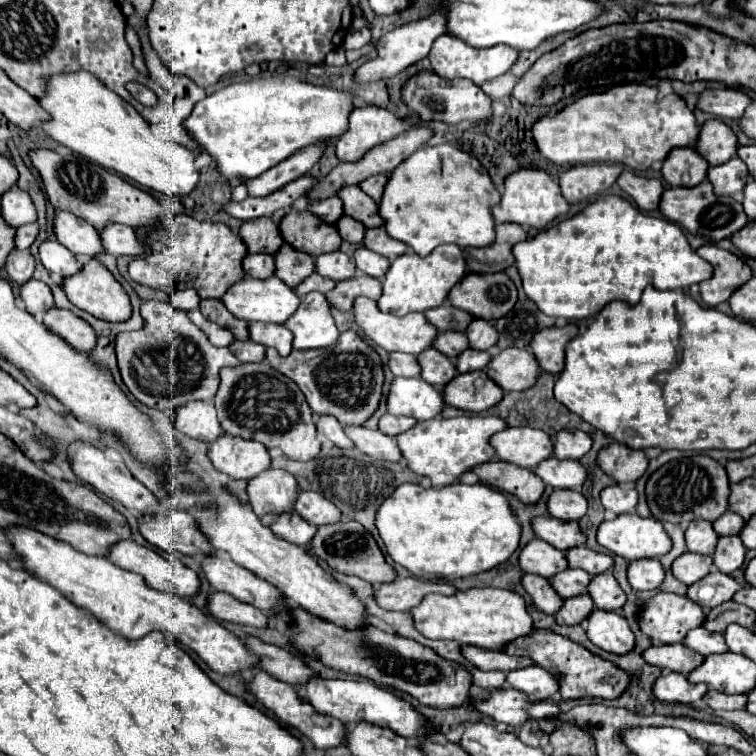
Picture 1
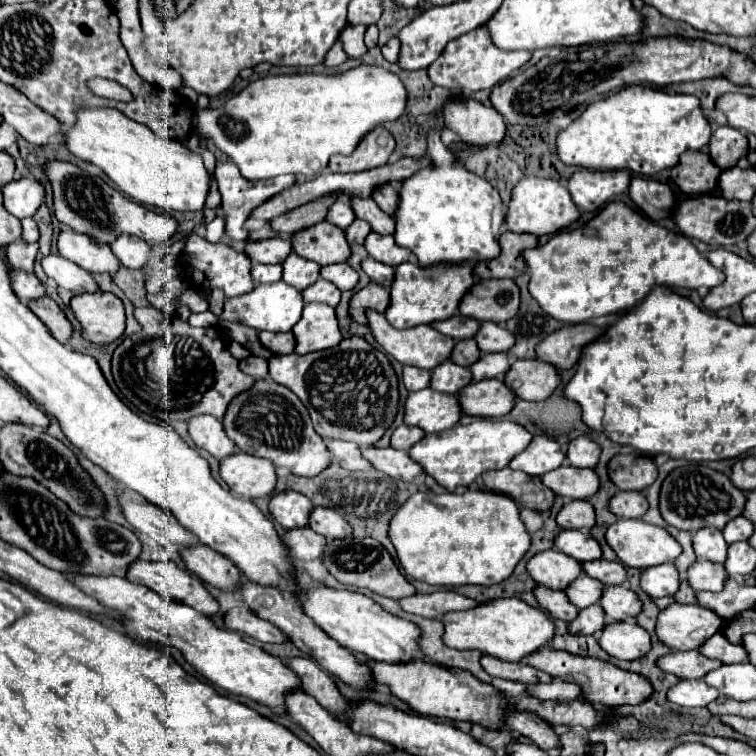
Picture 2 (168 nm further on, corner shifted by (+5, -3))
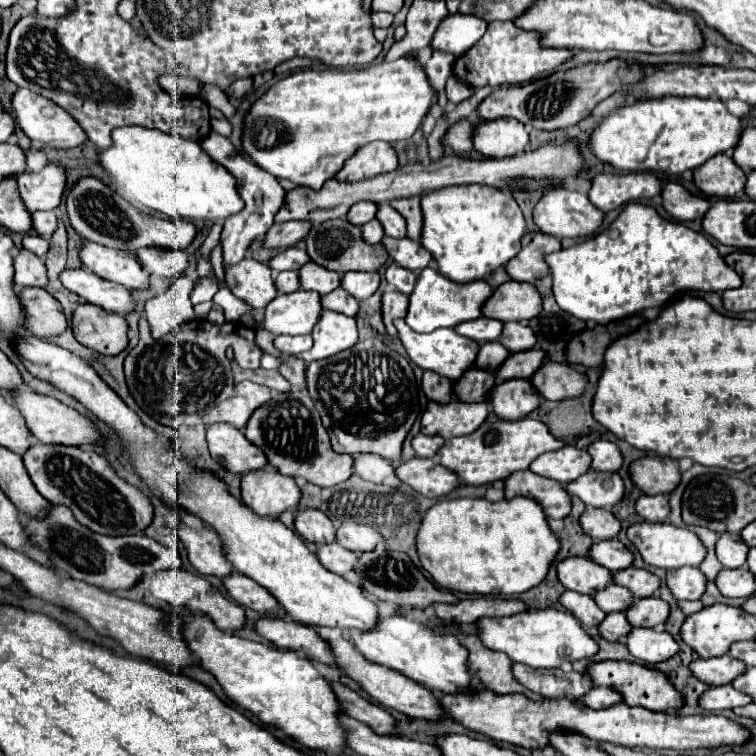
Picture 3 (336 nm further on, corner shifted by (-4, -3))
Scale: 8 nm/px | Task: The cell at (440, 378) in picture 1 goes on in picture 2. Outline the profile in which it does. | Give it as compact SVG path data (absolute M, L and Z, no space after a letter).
M447 360L447 364L439 364L439 368L431 372L431 388L437 392L445 392L445 394L459 392L471 380L473 380L471 372L463 366L457 366L451 360Z

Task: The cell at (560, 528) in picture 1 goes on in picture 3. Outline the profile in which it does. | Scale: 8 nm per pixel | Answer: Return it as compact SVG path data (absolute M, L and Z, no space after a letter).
M598 540L594 542L590 550L590 558L606 566L610 572L620 572L624 568L630 568L634 562L634 554L620 542L620 540Z

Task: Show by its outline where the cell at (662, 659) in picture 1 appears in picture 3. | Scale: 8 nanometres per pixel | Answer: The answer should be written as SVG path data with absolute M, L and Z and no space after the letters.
M724 654L720 658L698 658L690 664L690 670L698 680L710 686L724 686L730 684L736 676L740 676L746 670L746 664L732 658L730 654Z

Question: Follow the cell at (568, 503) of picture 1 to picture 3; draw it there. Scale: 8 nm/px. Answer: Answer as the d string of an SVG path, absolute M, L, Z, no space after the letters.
M586 508L586 512L580 518L580 524L582 530L594 540L612 540L622 530L620 520L604 508Z

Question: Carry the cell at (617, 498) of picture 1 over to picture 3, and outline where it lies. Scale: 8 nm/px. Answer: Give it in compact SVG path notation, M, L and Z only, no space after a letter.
M658 494L658 496L640 496L636 502L636 512L648 520L648 522L664 522L670 514L670 502L668 496Z

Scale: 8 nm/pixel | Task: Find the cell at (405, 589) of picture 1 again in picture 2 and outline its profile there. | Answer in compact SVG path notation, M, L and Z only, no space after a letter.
M441 590L433 594L413 594L399 600L399 606L405 612L411 612L423 618L437 618L449 610L469 610L469 608L475 608L477 604L479 602L465 598L453 590Z

